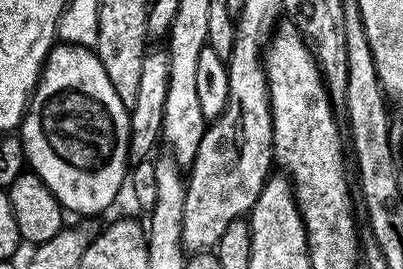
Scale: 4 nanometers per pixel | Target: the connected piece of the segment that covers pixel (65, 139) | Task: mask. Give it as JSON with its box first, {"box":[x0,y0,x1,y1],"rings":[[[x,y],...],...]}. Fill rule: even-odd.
{"box":[22,42,130,216],"rings":[[[63,42],[53,47],[28,101],[22,139],[31,171],[50,186],[69,213],[96,216],[115,202],[123,184],[125,187],[130,172],[129,113],[93,49]]]}

